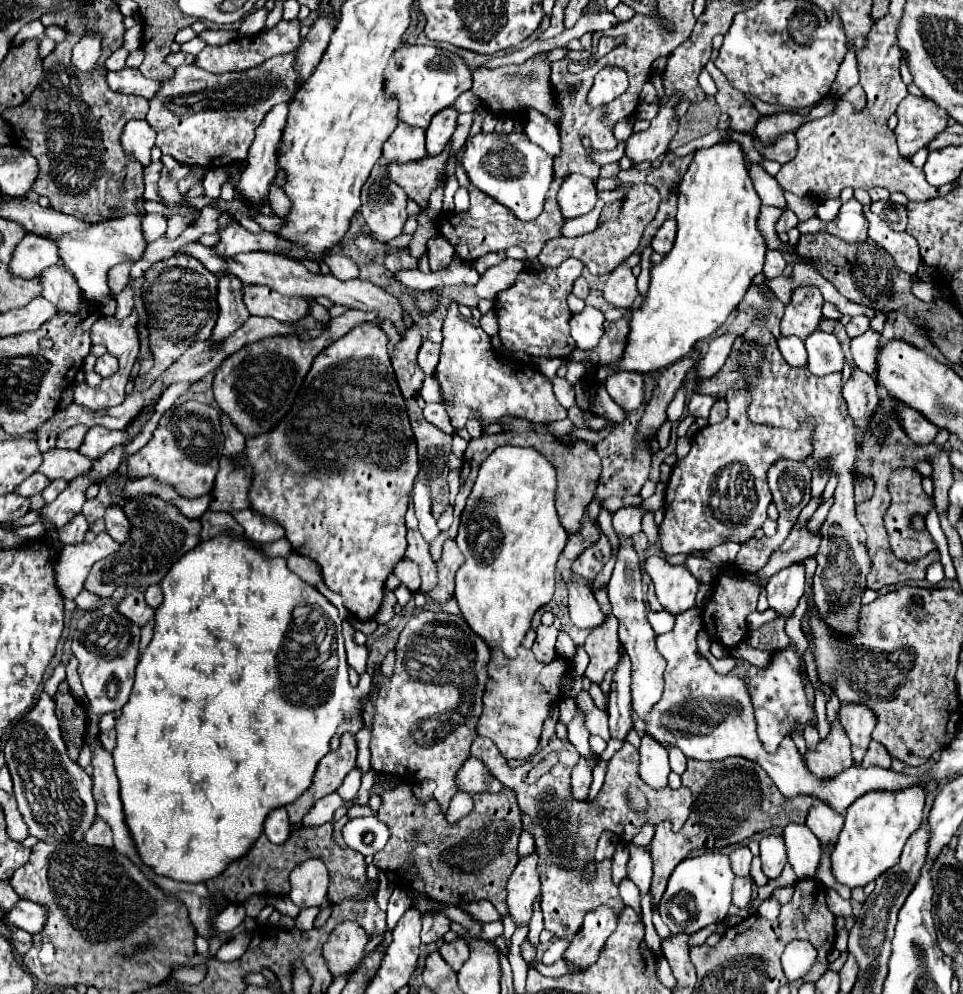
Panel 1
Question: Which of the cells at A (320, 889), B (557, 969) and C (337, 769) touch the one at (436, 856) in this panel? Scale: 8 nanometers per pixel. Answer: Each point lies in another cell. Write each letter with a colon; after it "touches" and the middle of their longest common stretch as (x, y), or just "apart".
A: apart
B: apart
C: apart

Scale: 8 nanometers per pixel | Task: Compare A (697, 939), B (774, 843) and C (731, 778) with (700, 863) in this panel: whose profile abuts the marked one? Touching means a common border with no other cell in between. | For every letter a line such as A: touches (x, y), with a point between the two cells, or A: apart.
A: touches (704, 927)
B: apart
C: touches (668, 878)

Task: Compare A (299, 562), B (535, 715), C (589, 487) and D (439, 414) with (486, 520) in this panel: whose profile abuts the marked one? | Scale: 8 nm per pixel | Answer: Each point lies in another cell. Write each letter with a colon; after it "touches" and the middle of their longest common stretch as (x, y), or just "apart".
A: apart
B: touches (504, 653)
C: touches (556, 478)
D: apart

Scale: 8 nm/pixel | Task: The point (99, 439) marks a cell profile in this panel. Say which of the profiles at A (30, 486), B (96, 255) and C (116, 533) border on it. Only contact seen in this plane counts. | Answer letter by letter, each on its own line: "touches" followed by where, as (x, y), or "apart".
A: apart
B: apart
C: apart

